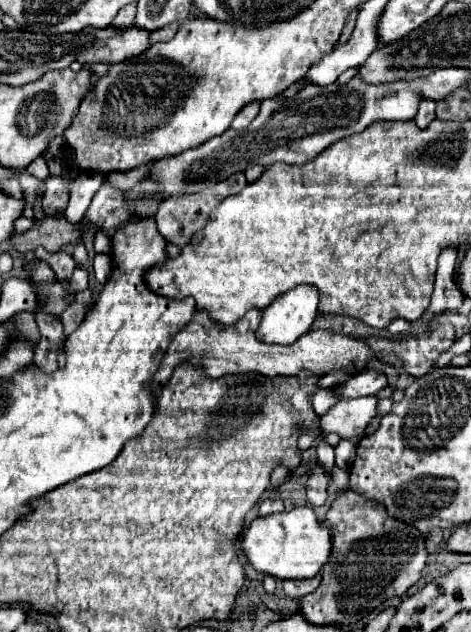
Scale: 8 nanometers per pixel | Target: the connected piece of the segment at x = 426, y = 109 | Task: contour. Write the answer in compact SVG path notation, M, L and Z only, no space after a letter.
M422 99L420 101L418 113L414 117L414 121L418 123L418 127L426 127L434 119L434 109L436 109L436 101L432 101L432 99Z

